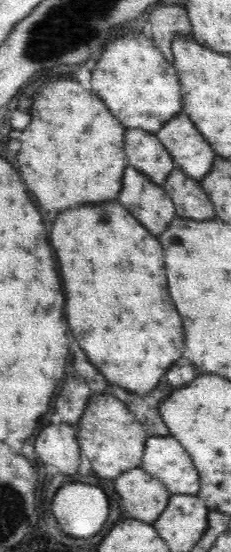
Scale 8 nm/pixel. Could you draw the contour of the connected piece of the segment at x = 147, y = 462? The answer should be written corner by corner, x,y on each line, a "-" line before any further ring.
172,436
148,437
139,467
161,481
171,494
197,495
199,491
199,472

